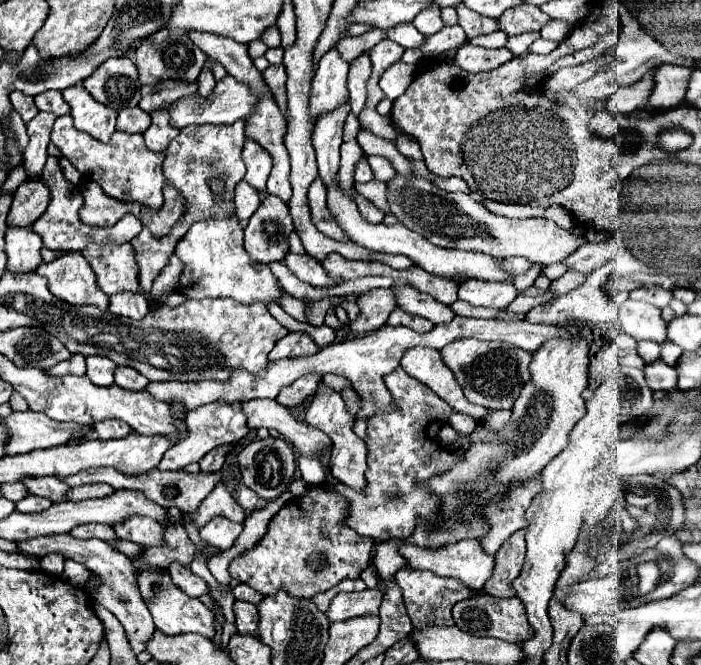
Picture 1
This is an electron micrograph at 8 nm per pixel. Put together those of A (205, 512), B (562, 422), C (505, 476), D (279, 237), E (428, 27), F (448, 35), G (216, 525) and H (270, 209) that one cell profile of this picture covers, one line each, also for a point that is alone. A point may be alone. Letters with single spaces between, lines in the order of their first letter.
A
B C
D H
E
F
G

